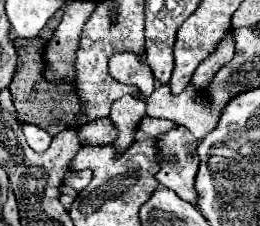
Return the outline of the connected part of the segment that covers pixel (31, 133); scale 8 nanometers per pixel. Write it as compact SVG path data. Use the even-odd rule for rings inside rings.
M18 122L18 126L22 128L22 132L24 132L24 136L26 136L26 142L28 142L36 152L44 152L44 150L50 146L52 138L50 138L48 132L44 132L44 130L36 128L36 126L30 126L30 124L22 124L22 122Z

